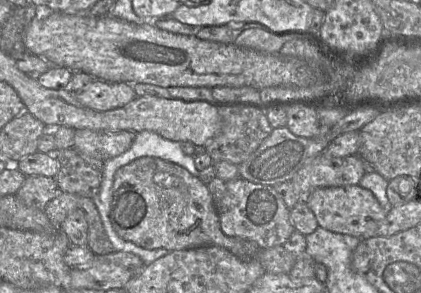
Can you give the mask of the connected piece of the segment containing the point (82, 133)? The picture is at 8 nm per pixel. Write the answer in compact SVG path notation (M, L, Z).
M77 129L74 149L80 154L105 162L126 152L135 135L132 131Z

